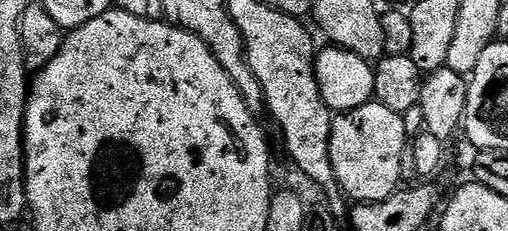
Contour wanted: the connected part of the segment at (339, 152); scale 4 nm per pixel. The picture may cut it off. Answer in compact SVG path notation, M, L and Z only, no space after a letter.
M370 101L359 109L340 112L331 125L331 165L342 192L357 203L378 203L397 192L403 183L400 163L406 151L404 118L382 103Z

